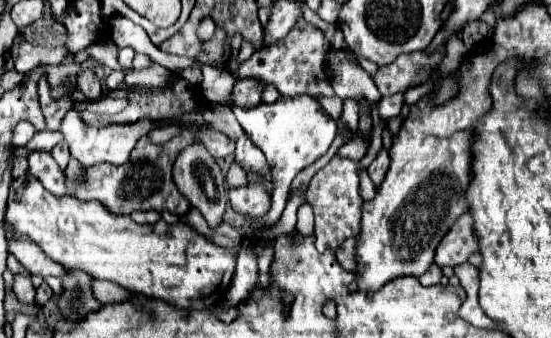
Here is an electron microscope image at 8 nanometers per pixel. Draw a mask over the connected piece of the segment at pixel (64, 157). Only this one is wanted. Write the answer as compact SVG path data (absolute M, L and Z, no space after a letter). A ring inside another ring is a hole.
M59 143L59 145L55 145L51 150L51 154L55 157L55 161L59 163L59 167L61 167L61 169L65 169L65 167L67 167L67 163L69 163L69 159L71 159L67 143Z

